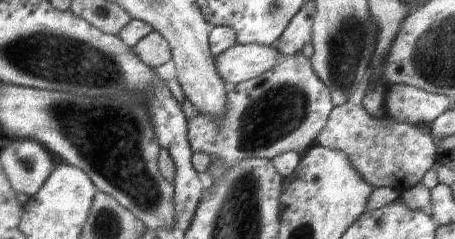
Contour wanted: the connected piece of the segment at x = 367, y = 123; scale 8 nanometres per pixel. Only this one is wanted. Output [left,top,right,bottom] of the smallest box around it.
[318,100,439,192]

